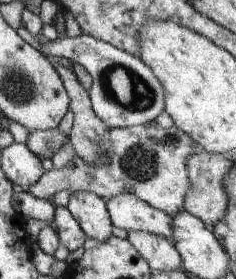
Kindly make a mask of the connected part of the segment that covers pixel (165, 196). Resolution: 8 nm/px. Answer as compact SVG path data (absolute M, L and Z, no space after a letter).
M156 122L130 128L110 128L107 143L101 149L107 153L107 163L97 163L95 167L85 163L79 155L61 169L45 171L30 185L28 191L33 197L49 199L59 191L67 190L71 194L87 192L99 197L113 197L118 194L133 194L167 215L177 215L185 211L185 195L191 187L187 173L187 159L195 154L193 141L186 133L173 126L162 129Z

